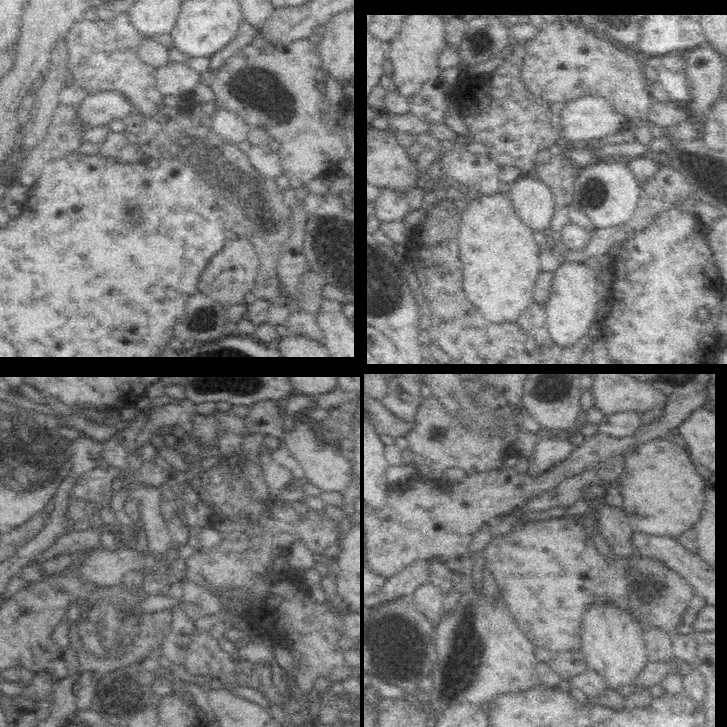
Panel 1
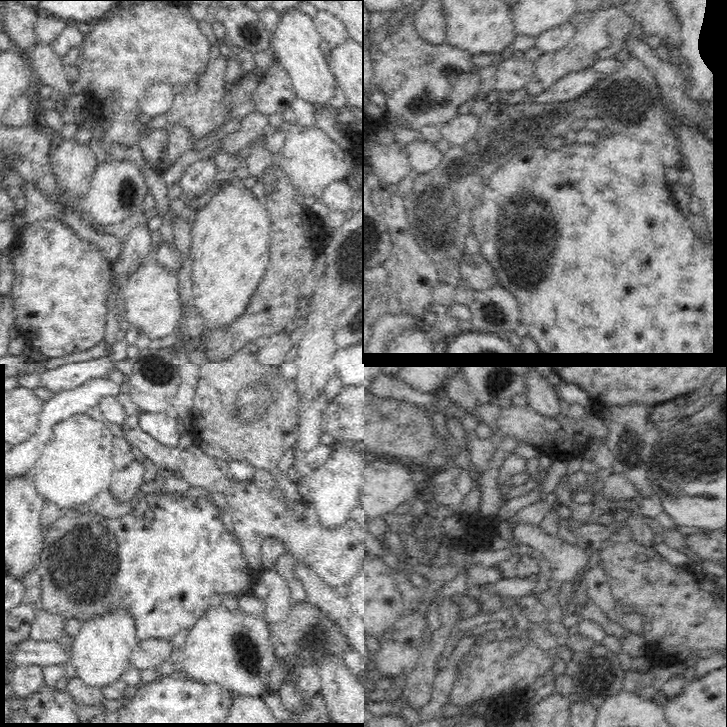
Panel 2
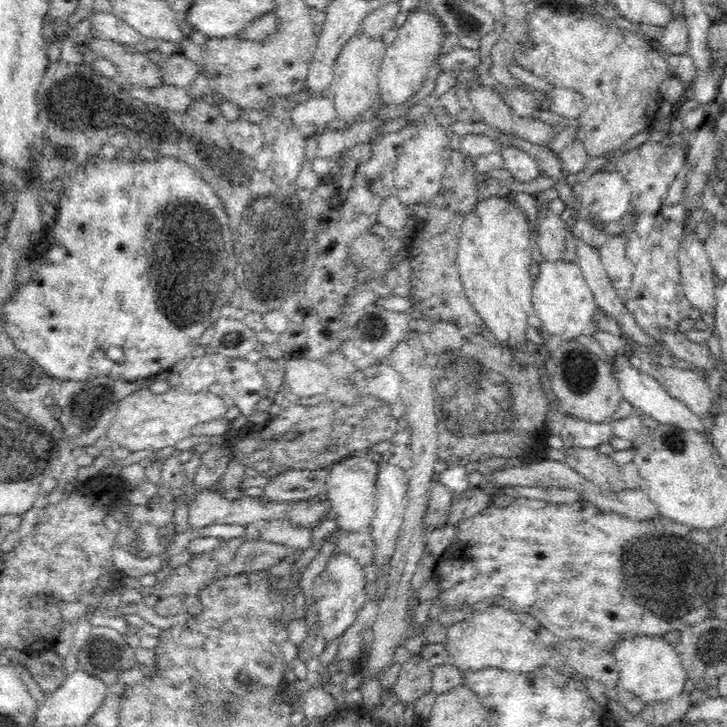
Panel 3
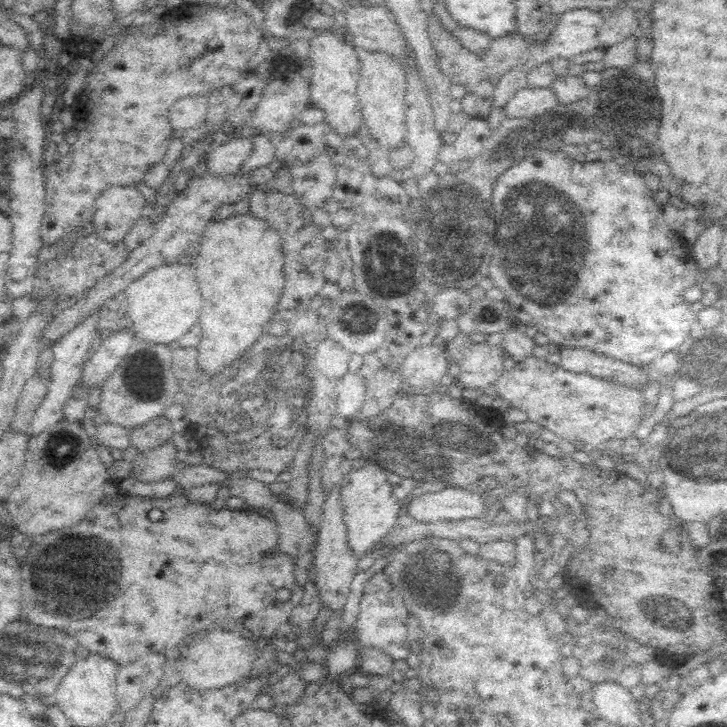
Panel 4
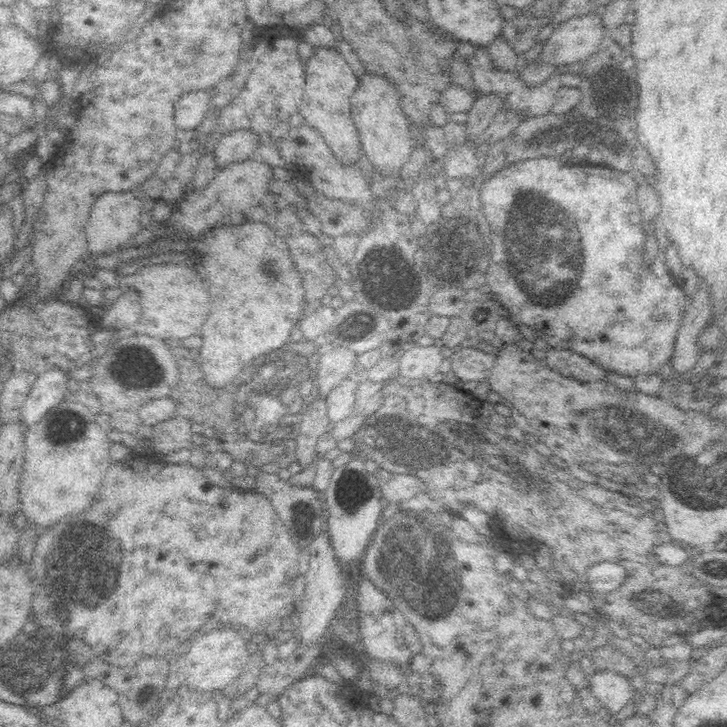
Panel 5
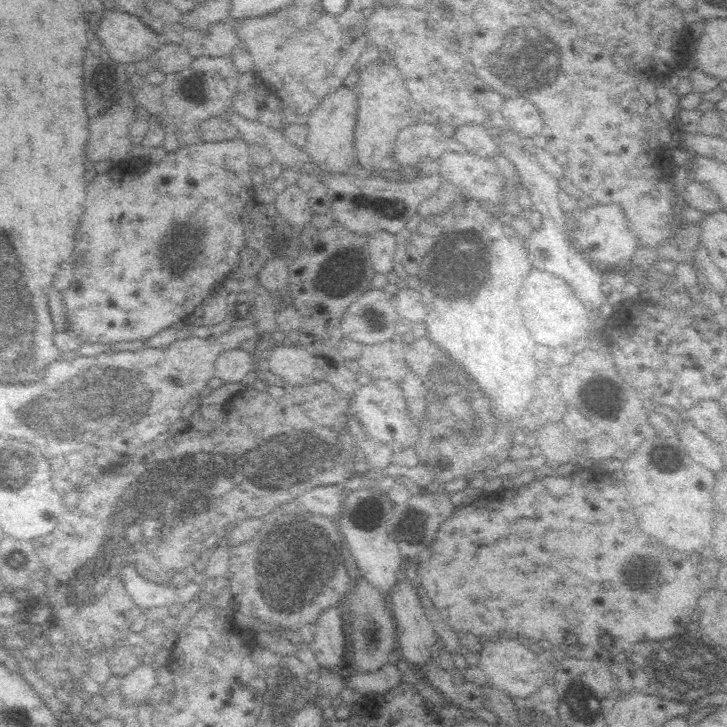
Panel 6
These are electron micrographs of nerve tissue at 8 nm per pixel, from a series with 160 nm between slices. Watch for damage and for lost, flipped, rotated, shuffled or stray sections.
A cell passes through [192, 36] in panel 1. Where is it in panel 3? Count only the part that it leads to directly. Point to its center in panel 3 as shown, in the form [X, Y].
[221, 10]

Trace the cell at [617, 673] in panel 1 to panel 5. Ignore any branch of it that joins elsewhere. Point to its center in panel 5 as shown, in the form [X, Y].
[91, 712]

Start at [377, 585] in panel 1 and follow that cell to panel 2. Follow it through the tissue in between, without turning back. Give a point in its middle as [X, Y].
[371, 603]

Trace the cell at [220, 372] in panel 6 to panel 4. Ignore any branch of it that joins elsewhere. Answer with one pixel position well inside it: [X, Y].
[482, 364]

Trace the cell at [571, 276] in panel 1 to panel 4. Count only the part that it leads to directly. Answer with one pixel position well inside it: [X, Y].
[164, 304]

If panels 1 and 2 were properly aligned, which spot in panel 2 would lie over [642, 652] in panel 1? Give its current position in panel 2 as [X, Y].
[82, 630]

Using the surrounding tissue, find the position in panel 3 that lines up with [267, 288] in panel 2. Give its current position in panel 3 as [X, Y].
[461, 289]

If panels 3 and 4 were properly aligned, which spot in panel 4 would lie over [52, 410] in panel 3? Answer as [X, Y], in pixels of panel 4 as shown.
[664, 399]

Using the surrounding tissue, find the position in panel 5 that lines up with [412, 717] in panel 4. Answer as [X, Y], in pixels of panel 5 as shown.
[407, 717]

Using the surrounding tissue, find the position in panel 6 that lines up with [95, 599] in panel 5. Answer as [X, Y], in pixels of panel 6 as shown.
[637, 603]

